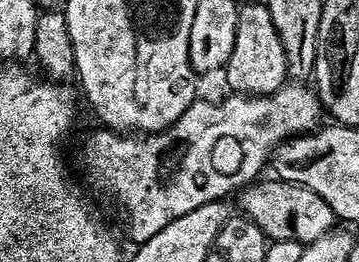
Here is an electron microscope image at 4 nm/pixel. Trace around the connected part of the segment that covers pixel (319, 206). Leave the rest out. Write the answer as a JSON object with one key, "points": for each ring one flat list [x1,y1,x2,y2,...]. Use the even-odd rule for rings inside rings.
{"points":[[254,180,240,191,240,213,250,218,265,234,266,239,277,241,297,241,308,244,319,240,319,236,334,229,335,217,332,208,316,195,311,188,295,182]]}

